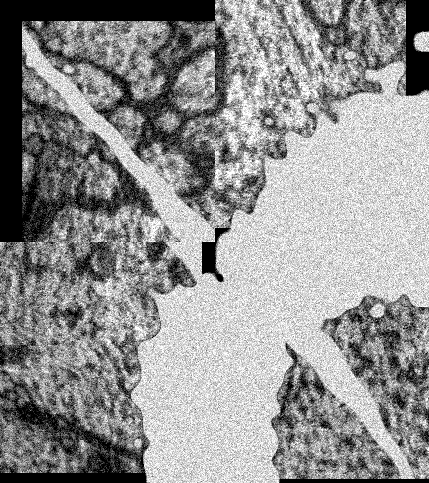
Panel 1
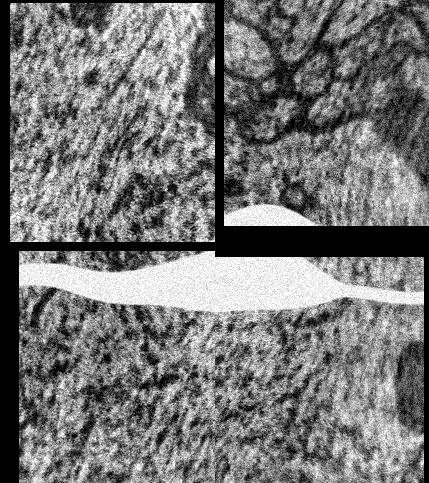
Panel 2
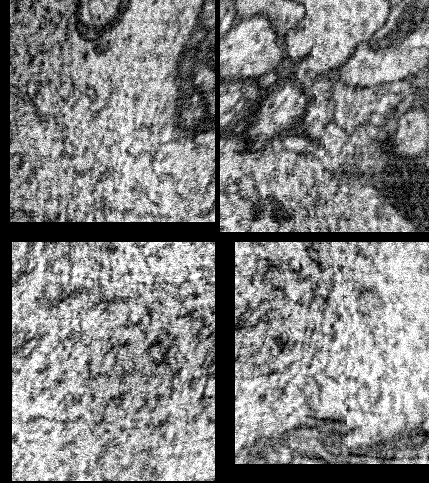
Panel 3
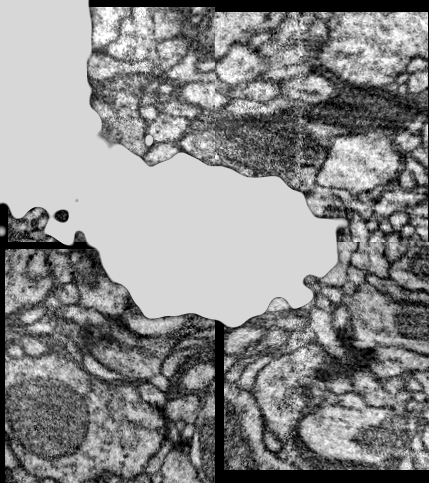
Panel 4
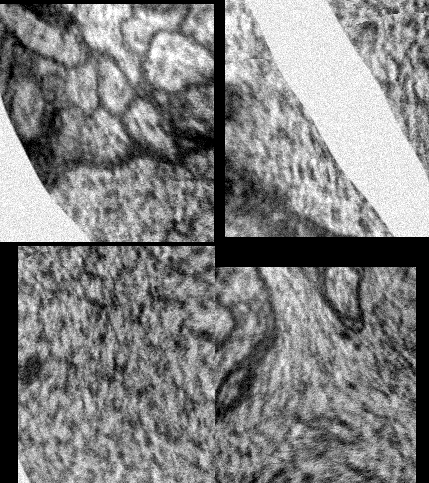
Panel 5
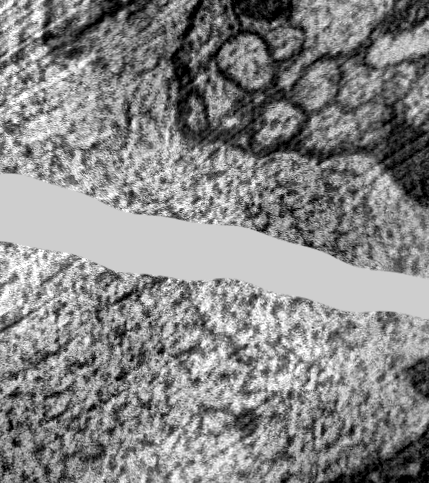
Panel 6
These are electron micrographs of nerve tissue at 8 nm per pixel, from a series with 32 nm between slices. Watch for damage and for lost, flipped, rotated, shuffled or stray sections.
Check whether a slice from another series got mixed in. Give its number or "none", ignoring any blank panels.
4

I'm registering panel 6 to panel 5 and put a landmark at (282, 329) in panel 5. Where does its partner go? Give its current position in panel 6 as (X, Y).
(172, 51)

